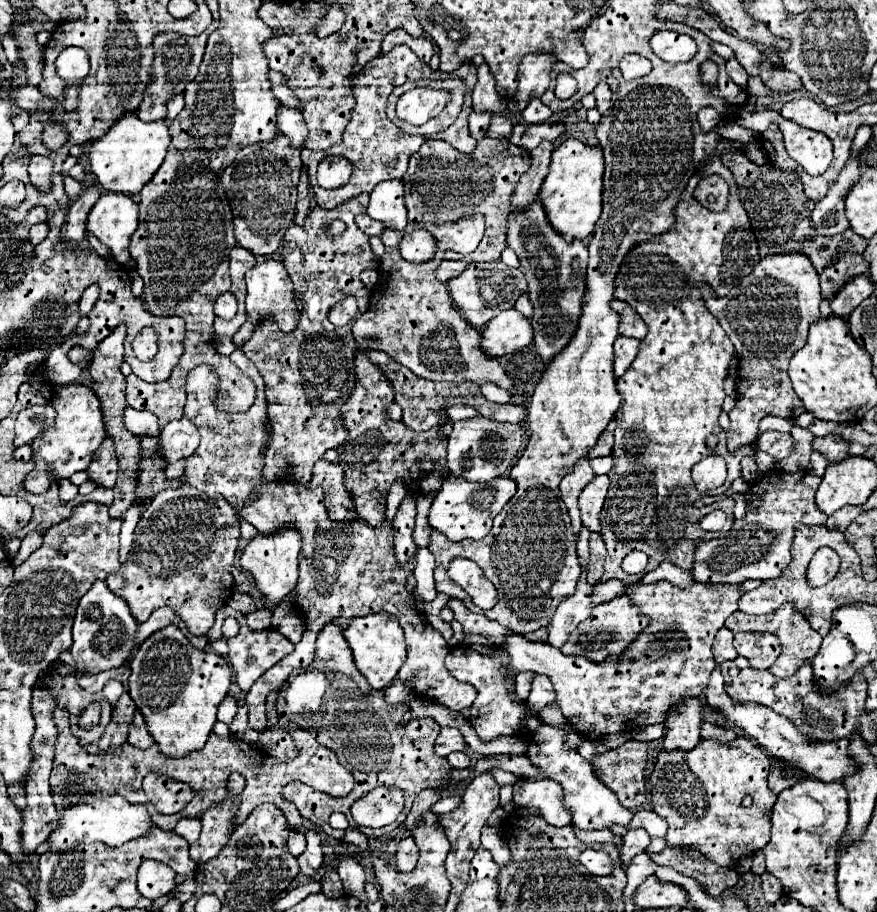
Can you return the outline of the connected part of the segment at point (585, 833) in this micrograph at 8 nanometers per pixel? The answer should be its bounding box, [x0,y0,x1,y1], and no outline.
[573,828,623,850]

